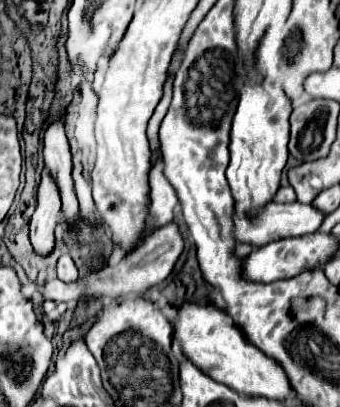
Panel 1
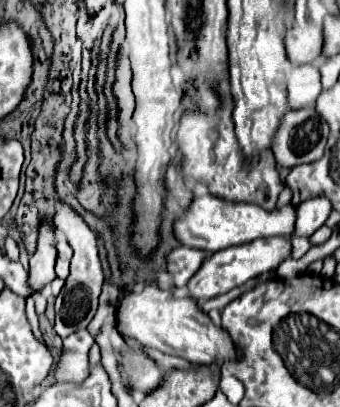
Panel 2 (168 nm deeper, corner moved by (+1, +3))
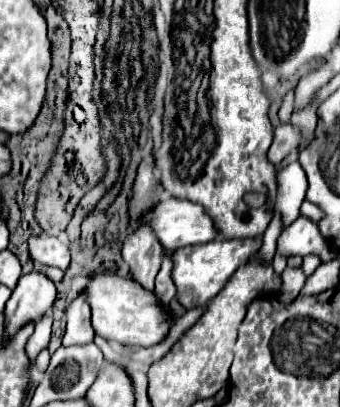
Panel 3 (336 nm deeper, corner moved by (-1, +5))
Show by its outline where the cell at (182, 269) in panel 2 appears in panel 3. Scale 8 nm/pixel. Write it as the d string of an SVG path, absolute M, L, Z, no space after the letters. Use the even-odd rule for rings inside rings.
M165 251L163 267L155 279L155 293L163 305L169 305L169 301L175 297L175 285L171 279L171 251Z

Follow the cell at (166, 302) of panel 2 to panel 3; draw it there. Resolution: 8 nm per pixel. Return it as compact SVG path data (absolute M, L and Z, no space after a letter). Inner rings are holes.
M97 273L87 283L87 303L91 305L91 323L97 335L117 341L121 345L141 345L151 347L167 339L175 315L169 307L161 305L155 291L137 285L131 278L121 278L113 273Z

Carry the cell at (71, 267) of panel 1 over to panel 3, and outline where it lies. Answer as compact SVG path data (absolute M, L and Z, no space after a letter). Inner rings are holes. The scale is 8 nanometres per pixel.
M51 235L31 237L29 253L37 263L57 267L61 271L67 271L69 267L69 245L61 237L51 237Z

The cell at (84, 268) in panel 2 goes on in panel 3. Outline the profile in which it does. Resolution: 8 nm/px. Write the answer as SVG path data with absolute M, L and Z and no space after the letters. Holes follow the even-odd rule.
M85 291L77 293L77 297L67 305L67 331L63 337L63 345L83 345L93 341L93 325L89 325L89 303L85 301Z

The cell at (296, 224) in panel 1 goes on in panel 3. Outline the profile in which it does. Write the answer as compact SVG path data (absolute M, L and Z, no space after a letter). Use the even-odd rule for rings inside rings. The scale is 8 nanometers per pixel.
M163 199L153 213L149 213L147 221L153 225L153 231L157 235L157 239L163 243L165 249L181 249L185 245L201 245L201 243L209 243L213 239L219 237L217 227L213 225L213 219L205 213L203 205L197 205L193 201L181 201L181 199Z

